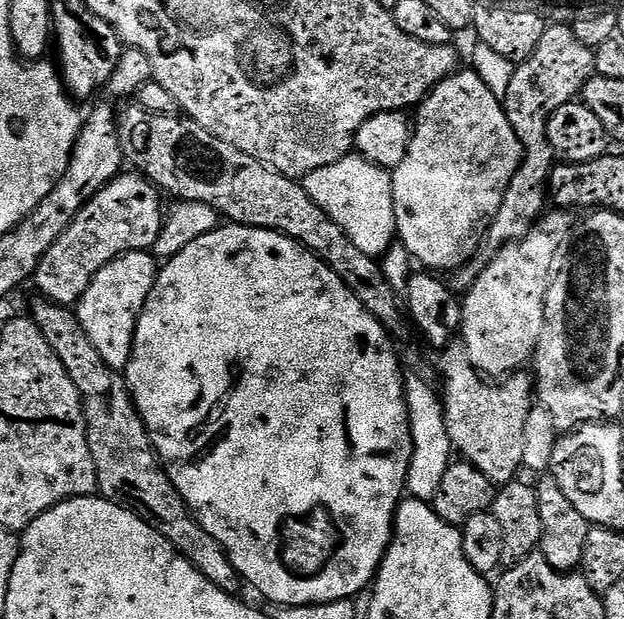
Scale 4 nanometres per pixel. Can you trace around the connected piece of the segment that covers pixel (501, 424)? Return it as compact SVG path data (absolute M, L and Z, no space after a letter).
M452 343L442 350L439 369L443 372L441 396L443 398L443 418L447 424L447 434L451 440L451 448L462 460L467 461L485 479L489 479L502 487L516 480L523 469L523 453L525 419L529 419L529 411L533 407L533 377L530 372L520 371L498 383L484 379L473 367L467 354L467 348L461 343Z

